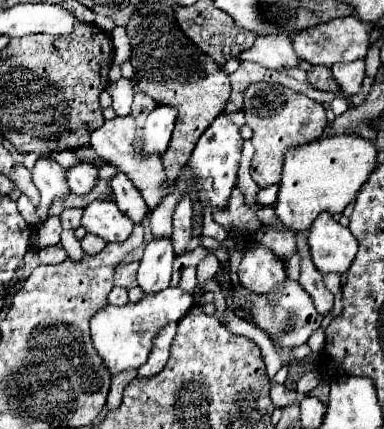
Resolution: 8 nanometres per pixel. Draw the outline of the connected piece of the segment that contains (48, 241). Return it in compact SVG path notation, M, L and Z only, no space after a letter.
M59 217L47 218L37 229L39 247L44 248L59 243L63 227Z

